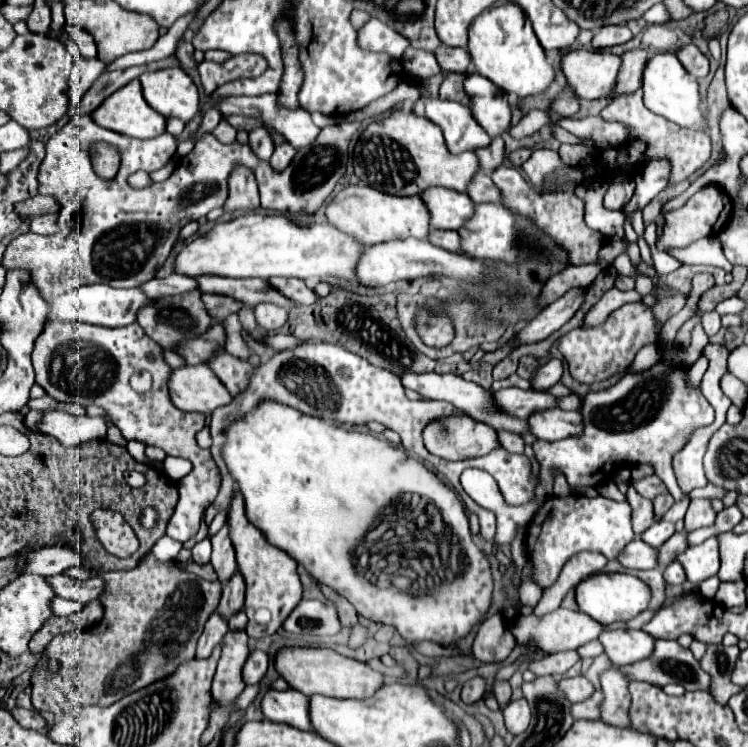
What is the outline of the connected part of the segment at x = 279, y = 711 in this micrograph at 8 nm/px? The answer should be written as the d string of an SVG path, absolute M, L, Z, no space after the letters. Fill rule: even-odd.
M270 690L262 698L262 712L270 722L282 722L298 730L312 730L310 722L310 698L296 690Z

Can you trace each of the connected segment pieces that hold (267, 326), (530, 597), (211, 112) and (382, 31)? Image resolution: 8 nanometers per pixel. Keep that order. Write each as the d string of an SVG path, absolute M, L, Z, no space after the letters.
M258 304L254 308L256 312L256 322L264 328L264 330L278 330L280 326L286 324L288 320L288 308L282 306L274 306L274 304Z
M526 564L524 574L522 574L522 586L520 586L520 602L524 606L536 606L540 600L542 592L538 590L538 586L530 580L530 564Z
M217 107L209 109L202 118L202 124L200 124L196 132L196 142L206 133L213 131L219 124L222 118L222 114Z
M370 18L360 30L358 30L358 44L364 50L372 52L388 52L394 58L402 58L402 52L410 48L410 40L402 36L400 32L394 32L388 24L382 24L378 18Z

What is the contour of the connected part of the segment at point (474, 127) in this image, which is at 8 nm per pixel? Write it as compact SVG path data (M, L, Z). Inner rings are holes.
M420 84L420 102L424 104L426 118L442 128L450 152L458 154L490 144L490 136L478 126L468 106L452 100L442 100L440 96L430 96L424 84Z

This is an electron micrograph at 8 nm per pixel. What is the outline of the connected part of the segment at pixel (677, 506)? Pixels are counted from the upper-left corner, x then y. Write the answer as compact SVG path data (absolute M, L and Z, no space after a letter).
M684 496L680 502L674 502L674 506L664 514L664 518L662 520L670 520L670 522L678 522L680 518L684 518L684 514L686 514L686 508L688 508L688 504L690 504L690 498L688 496Z

